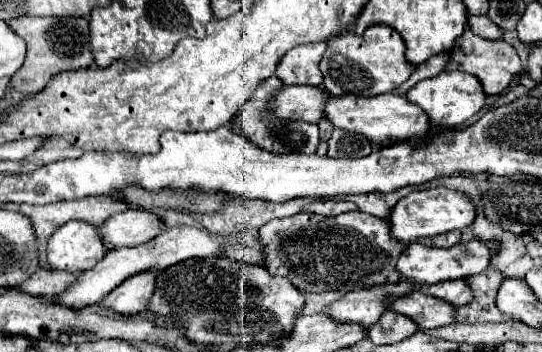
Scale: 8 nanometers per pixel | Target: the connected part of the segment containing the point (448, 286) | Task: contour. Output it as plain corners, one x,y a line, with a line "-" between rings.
446,280
440,284
432,284
428,288
428,294
448,300
454,306
464,306
472,300
472,288
468,286
466,280

